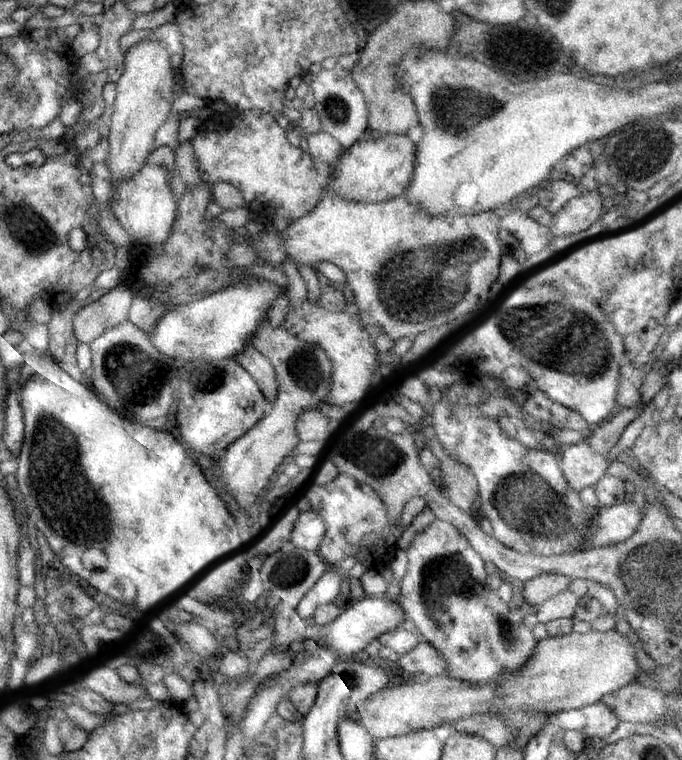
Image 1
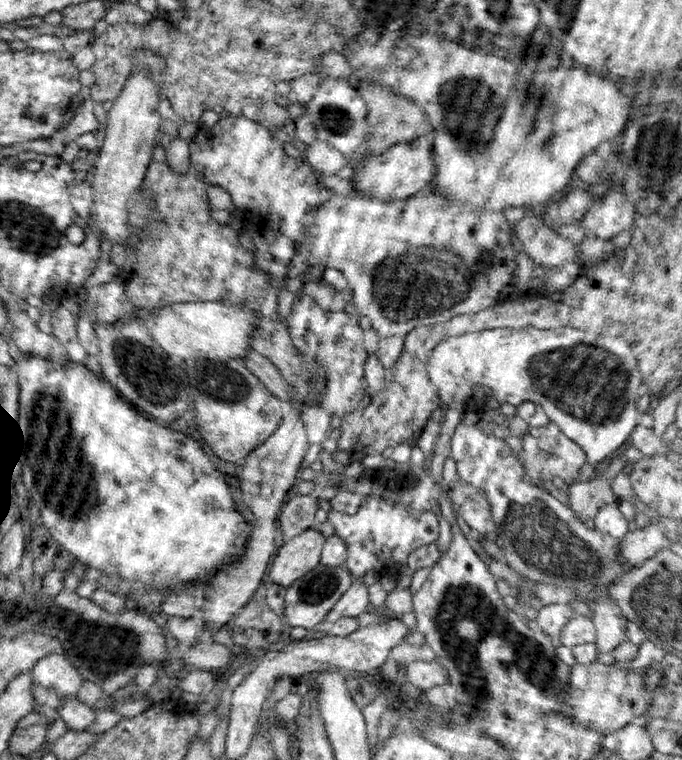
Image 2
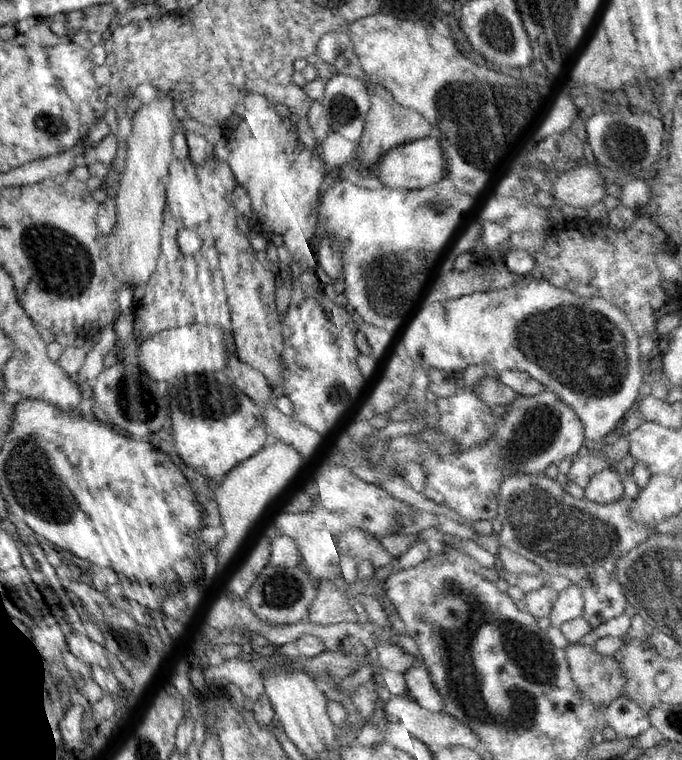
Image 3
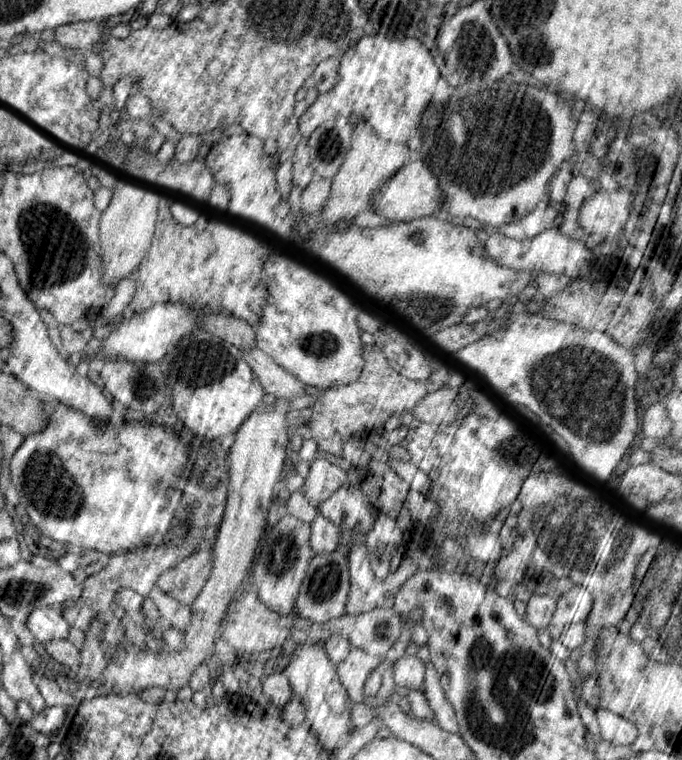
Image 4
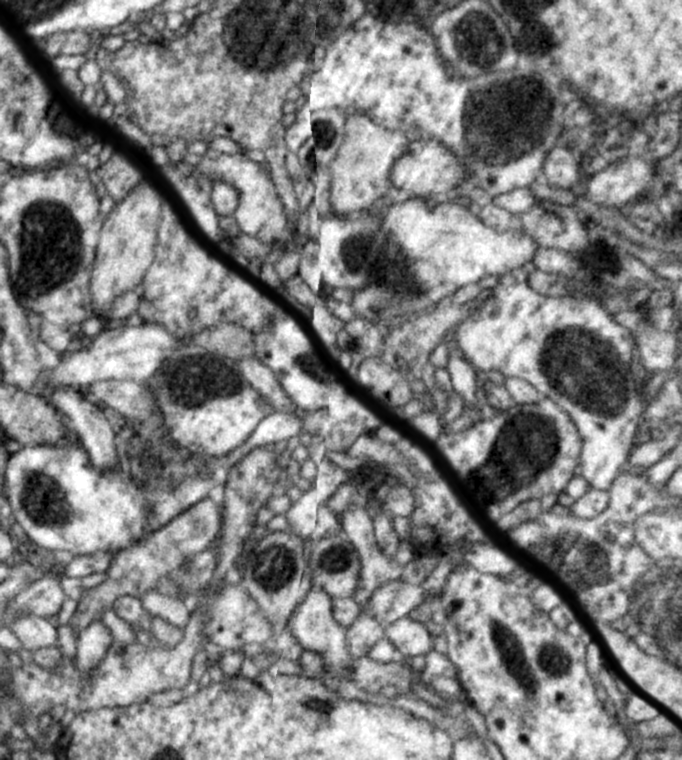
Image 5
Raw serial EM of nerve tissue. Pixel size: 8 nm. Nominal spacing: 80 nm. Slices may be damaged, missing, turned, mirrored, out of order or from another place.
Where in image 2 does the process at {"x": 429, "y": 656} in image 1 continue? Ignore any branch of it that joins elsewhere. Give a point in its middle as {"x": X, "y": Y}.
{"x": 423, "y": 674}

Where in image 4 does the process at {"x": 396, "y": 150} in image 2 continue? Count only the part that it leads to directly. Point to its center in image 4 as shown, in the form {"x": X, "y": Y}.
{"x": 414, "y": 192}

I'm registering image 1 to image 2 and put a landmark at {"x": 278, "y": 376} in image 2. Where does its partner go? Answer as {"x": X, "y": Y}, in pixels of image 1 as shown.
{"x": 263, "y": 367}

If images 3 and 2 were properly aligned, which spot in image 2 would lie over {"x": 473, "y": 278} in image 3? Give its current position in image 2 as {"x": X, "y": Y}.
{"x": 507, "y": 311}

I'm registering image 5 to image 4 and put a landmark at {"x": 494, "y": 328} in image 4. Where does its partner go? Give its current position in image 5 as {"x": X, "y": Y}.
{"x": 493, "y": 303}

